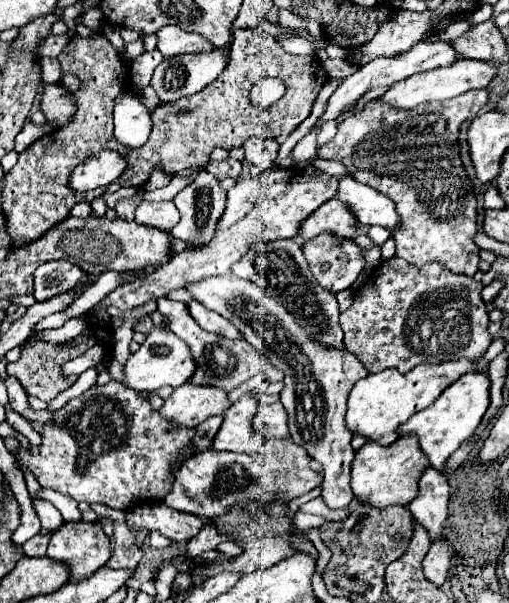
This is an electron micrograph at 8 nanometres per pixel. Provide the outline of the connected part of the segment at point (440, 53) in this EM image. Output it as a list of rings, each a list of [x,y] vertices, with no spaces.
[[[419,41],[411,49],[399,53],[399,55],[393,55],[393,57],[377,57],[377,59],[365,63],[357,73],[353,73],[351,77],[347,77],[345,81],[339,83],[339,87],[329,97],[323,115],[317,119],[317,123],[311,127],[311,131],[313,133],[319,133],[327,121],[337,119],[347,107],[351,107],[353,103],[357,103],[363,97],[363,93],[367,93],[367,91],[371,91],[375,87],[387,87],[387,85],[391,85],[395,81],[401,81],[405,77],[411,77],[413,73],[429,71],[429,69],[443,67],[443,65],[451,65],[451,61],[457,61],[457,59],[461,59],[461,57],[455,53],[455,49],[451,49],[451,43],[449,41],[435,41],[435,43],[431,43],[431,41]]]

